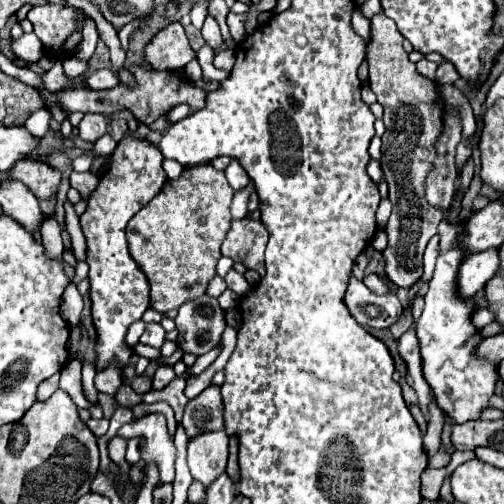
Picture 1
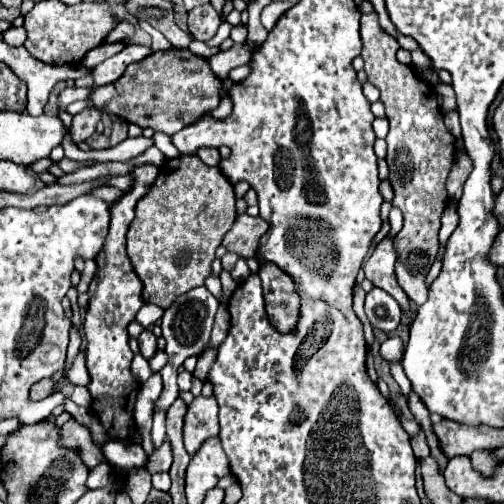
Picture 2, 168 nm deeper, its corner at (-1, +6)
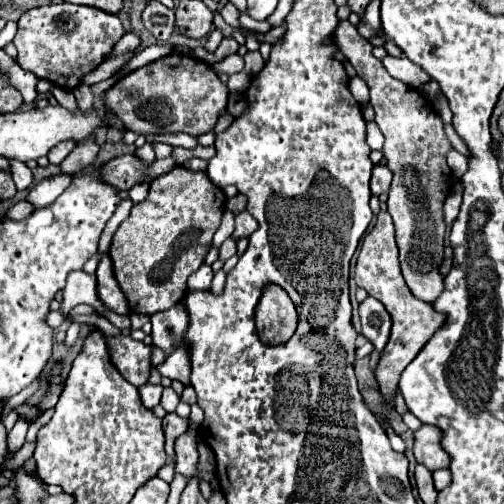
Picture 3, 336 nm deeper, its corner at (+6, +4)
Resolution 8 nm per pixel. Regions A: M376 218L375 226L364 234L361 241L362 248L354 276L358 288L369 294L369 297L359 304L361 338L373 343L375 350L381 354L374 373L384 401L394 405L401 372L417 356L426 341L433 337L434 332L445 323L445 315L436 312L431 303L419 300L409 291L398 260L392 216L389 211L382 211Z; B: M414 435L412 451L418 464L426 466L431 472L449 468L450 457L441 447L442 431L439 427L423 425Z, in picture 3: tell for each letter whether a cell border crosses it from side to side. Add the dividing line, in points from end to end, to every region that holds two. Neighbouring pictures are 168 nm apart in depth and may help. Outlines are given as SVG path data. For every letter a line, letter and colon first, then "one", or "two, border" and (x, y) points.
A: two, border (369, 296), (371, 295), (384, 306), (391, 319), (390, 334), (381, 355)
B: one

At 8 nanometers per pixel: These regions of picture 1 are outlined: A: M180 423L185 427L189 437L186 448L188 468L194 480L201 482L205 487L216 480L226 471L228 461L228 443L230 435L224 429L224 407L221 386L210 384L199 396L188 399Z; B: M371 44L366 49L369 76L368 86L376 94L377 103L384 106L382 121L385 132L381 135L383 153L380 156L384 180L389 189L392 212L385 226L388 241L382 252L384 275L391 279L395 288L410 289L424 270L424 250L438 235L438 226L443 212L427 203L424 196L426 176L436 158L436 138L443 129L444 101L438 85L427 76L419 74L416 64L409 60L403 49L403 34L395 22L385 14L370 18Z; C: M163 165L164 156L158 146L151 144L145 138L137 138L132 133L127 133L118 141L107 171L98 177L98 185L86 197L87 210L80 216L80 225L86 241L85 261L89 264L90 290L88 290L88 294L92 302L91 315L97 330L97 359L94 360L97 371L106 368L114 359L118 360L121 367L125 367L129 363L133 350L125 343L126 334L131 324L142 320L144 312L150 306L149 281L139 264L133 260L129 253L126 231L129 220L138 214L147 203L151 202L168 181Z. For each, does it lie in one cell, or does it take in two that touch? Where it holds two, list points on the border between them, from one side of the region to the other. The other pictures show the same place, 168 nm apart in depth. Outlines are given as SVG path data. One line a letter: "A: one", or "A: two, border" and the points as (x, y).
A: two, border (223, 429), (203, 431), (189, 437)
B: one
C: one

